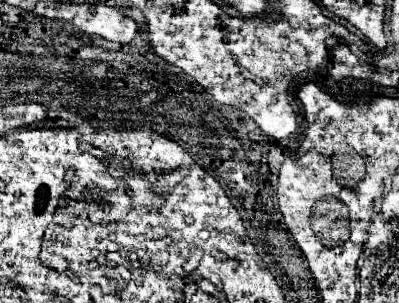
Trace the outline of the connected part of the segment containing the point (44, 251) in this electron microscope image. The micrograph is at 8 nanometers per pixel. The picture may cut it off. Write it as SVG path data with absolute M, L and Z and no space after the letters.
M49 240L42 241L41 252L39 254L39 259L45 267L51 267L51 269L55 269L57 272L60 272L60 268L66 268L64 271L68 269L68 262L58 255L54 255L49 253Z

